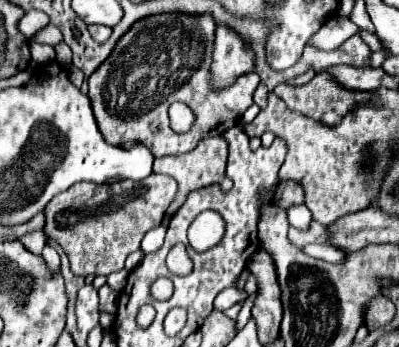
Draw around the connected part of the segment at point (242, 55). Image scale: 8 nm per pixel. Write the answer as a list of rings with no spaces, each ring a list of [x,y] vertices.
[[[220,25],[214,43],[214,63],[212,63],[212,83],[222,89],[228,87],[238,75],[254,71],[256,53],[252,43],[242,39],[230,25]]]

